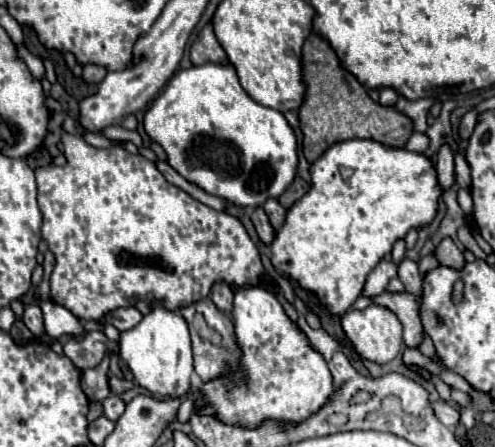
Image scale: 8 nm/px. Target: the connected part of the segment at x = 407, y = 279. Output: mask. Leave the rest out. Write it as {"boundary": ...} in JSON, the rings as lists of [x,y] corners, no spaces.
{"boundary":[[[410,258],[400,260],[398,264],[398,280],[404,284],[404,288],[416,296],[416,300],[420,300],[420,284],[422,284],[422,276],[418,272],[416,262],[412,262]]]}

